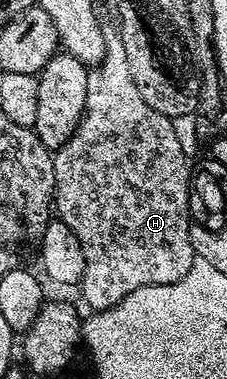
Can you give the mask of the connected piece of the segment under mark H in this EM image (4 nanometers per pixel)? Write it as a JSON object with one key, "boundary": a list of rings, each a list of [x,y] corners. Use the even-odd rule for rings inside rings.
{"boundary":[[[105,28],[104,43],[104,58],[86,79],[84,117],[74,135],[61,149],[55,150],[52,158],[56,180],[54,213],[70,227],[70,231],[74,231],[74,235],[78,235],[82,259],[86,259],[86,271],[78,292],[92,311],[114,307],[126,299],[130,291],[138,291],[138,287],[174,283],[182,279],[197,260],[190,243],[193,222],[188,212],[188,184],[192,170],[190,160],[184,154],[184,145],[172,126],[175,125],[173,118],[154,111],[154,107],[138,95],[134,75],[130,75],[130,63],[126,63],[126,47],[122,47],[122,39],[115,28]]]}

